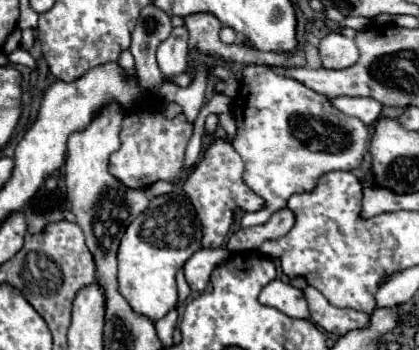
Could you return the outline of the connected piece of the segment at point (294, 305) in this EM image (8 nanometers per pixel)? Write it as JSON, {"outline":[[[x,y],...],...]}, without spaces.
{"outline":[[[274,279],[268,283],[262,293],[260,293],[260,303],[270,305],[288,317],[298,317],[298,319],[308,319],[308,303],[304,299],[304,291],[296,289],[288,283],[282,283],[280,279]]]}

